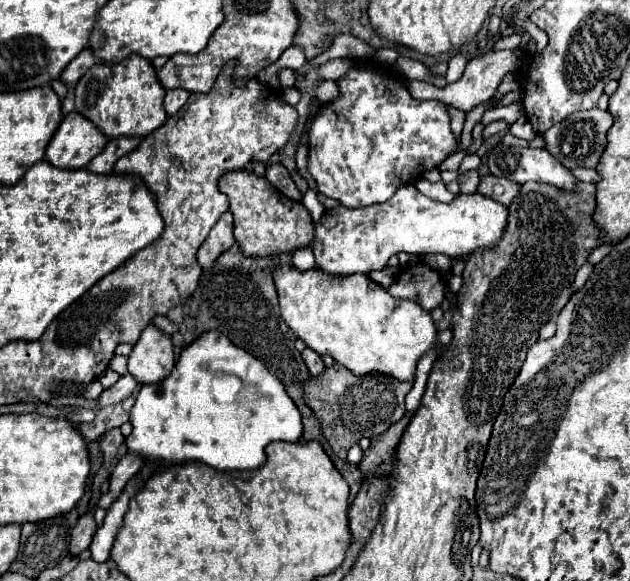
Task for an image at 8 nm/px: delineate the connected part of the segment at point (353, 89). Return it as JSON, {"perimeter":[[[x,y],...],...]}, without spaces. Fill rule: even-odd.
{"perimeter":[[[362,59],[360,63],[354,63],[350,69],[348,69],[348,75],[336,79],[336,85],[338,85],[338,91],[340,95],[320,107],[320,111],[314,115],[312,119],[312,125],[310,125],[310,131],[308,131],[308,141],[310,141],[310,153],[308,153],[308,171],[312,175],[312,179],[316,181],[316,187],[320,193],[324,193],[326,197],[330,199],[336,199],[338,203],[342,203],[344,207],[368,207],[368,205],[376,205],[376,203],[384,203],[388,201],[394,191],[404,185],[404,183],[412,183],[420,179],[420,175],[426,171],[426,169],[432,169],[432,167],[438,167],[446,157],[448,153],[452,151],[454,147],[454,135],[450,131],[450,113],[448,113],[448,107],[442,103],[442,101],[420,101],[420,99],[414,99],[408,91],[408,85],[406,85],[406,79],[394,69],[394,65],[382,65],[378,63],[376,59]]]}

